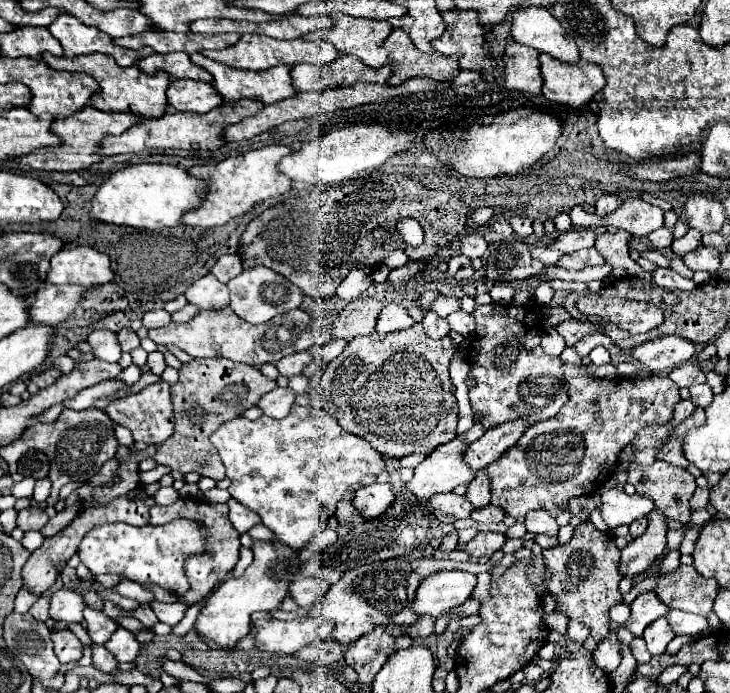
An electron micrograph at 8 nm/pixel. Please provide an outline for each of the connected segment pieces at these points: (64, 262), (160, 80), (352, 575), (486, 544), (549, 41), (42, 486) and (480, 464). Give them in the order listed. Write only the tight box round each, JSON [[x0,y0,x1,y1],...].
[[48,246,114,288],[42,52,170,118],[310,558,424,644],[462,532,506,558],[510,6,580,64],[32,478,50,502],[464,420,530,470]]

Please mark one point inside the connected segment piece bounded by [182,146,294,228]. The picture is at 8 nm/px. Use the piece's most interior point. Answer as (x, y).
(236, 184)

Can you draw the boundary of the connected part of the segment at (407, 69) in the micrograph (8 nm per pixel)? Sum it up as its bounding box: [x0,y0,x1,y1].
[384,28,458,86]

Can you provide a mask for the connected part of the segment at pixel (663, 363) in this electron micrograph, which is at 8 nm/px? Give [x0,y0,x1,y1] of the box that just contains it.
[632,336,696,372]

